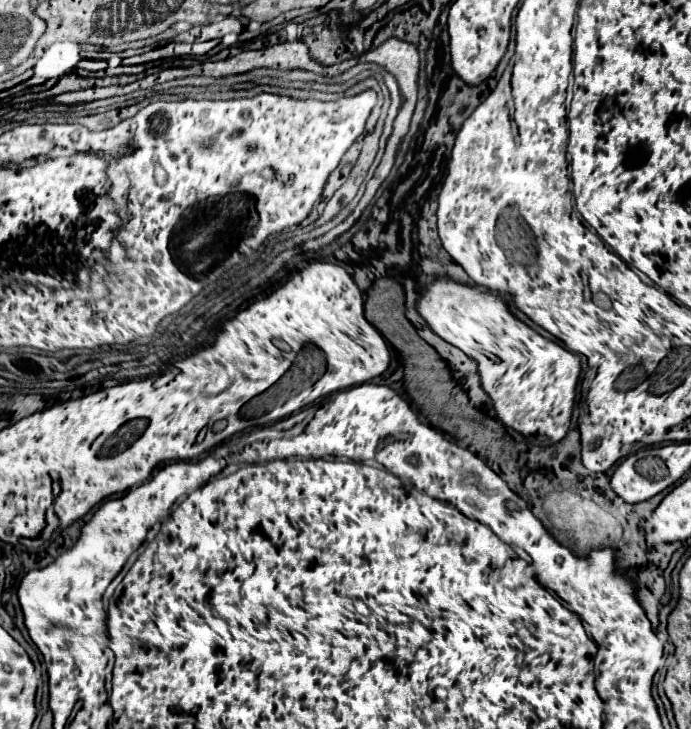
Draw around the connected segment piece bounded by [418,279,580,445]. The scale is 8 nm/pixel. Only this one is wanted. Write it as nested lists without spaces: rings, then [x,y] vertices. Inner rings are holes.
[[[436,279],[426,289],[422,299],[418,301],[418,311],[434,333],[438,333],[444,341],[456,345],[466,355],[478,361],[482,389],[490,395],[494,409],[504,425],[520,431],[534,445],[552,445],[566,435],[570,417],[572,417],[574,397],[576,397],[576,385],[580,379],[580,357],[578,355],[570,353],[560,343],[544,339],[534,329],[518,321],[510,313],[504,299],[482,293],[468,285],[448,281],[448,279]]]

